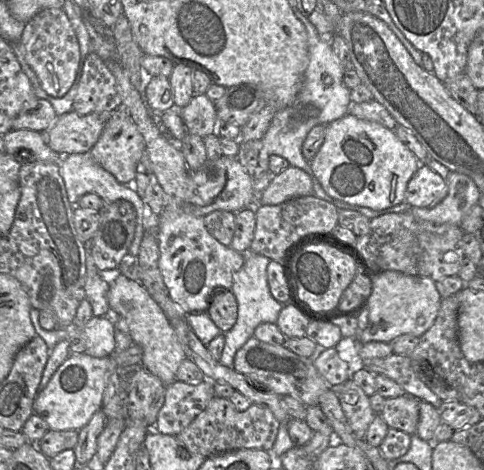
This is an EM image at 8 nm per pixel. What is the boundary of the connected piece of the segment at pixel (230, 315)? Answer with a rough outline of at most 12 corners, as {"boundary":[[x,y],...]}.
{"boundary":[[216,288],[206,312],[221,332],[236,323],[237,300]]}

